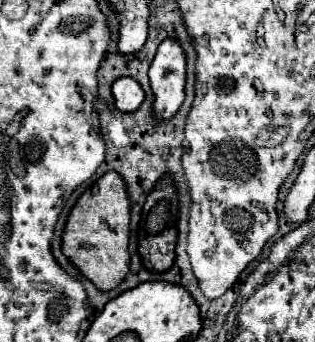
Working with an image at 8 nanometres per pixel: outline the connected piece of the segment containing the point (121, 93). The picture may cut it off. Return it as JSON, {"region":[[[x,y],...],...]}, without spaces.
{"region":[[[118,78],[114,84],[112,84],[112,94],[114,94],[114,100],[116,100],[116,108],[122,110],[122,112],[134,112],[142,106],[144,102],[144,90],[142,86],[134,80],[134,78]]]}

